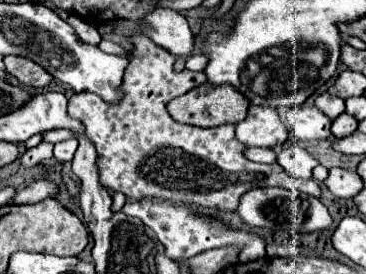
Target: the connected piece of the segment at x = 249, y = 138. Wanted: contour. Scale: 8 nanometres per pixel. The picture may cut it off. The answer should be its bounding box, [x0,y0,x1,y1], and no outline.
[237,106,289,148]

